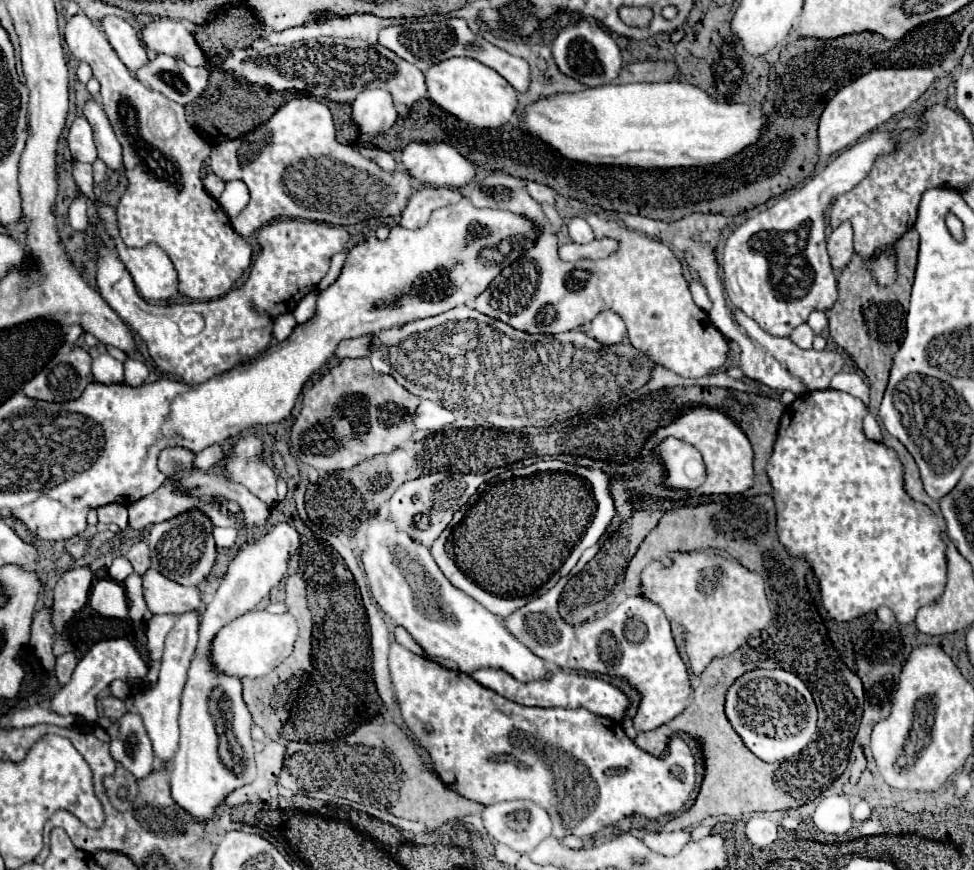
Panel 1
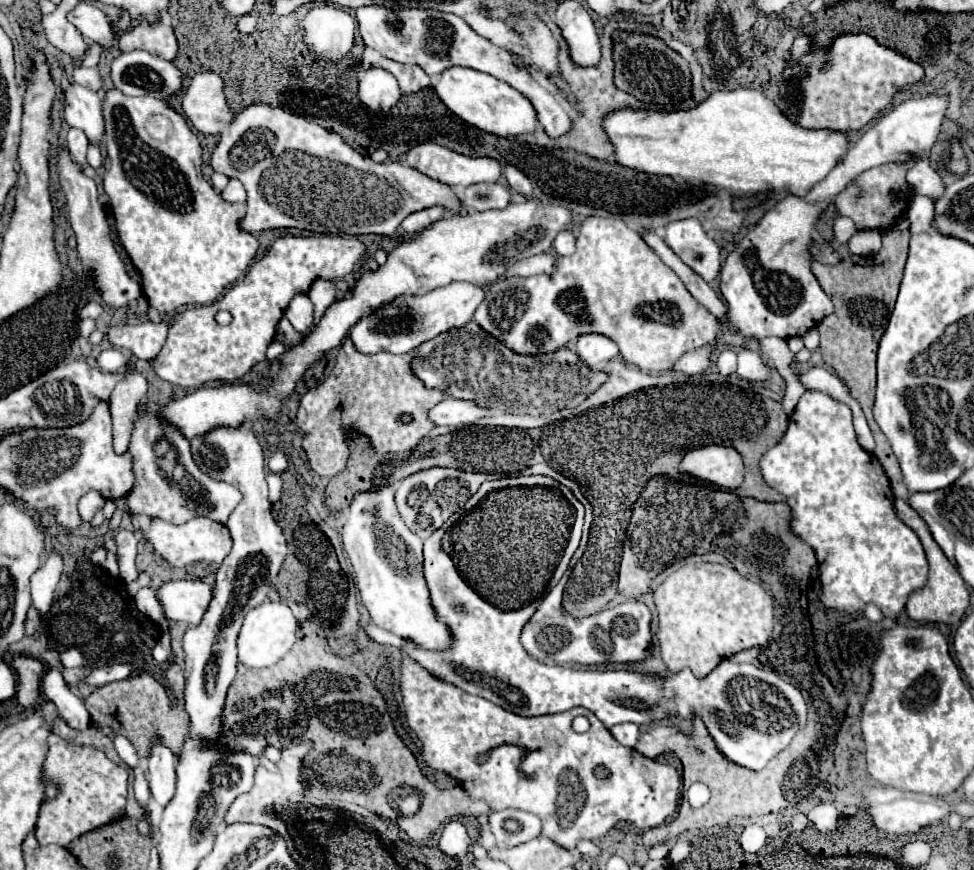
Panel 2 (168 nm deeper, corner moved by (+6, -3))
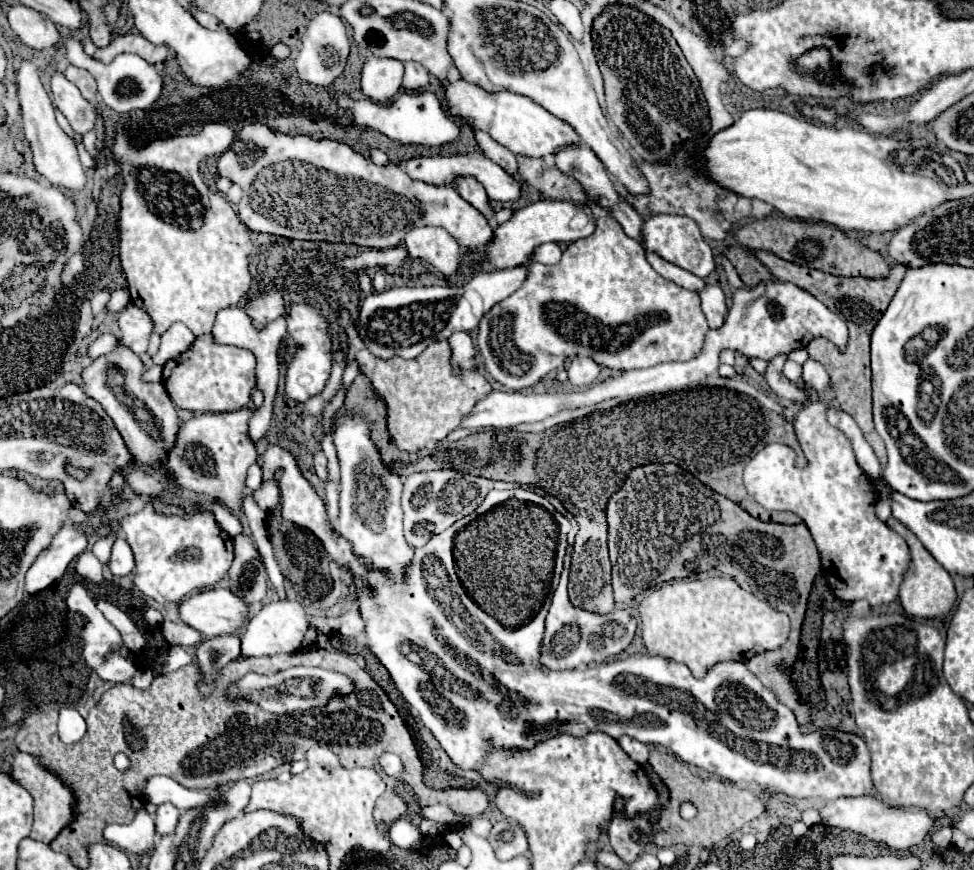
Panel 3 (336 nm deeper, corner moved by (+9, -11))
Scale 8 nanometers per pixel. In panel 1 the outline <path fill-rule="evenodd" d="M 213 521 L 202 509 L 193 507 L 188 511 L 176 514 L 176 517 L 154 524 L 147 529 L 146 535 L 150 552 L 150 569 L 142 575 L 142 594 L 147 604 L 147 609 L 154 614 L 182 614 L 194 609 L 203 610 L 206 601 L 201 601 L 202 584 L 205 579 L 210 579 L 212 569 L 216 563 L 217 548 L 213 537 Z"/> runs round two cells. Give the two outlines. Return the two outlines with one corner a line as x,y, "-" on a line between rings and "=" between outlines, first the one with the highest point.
193,507
176,514
176,517
154,524
147,529
146,535
150,552
150,568
179,585
201,588
205,579
210,579
216,563
217,548
213,537
213,521
202,509
=
150,568
142,575
142,594
147,609
154,614
182,614
194,609
203,610
201,588
179,585

